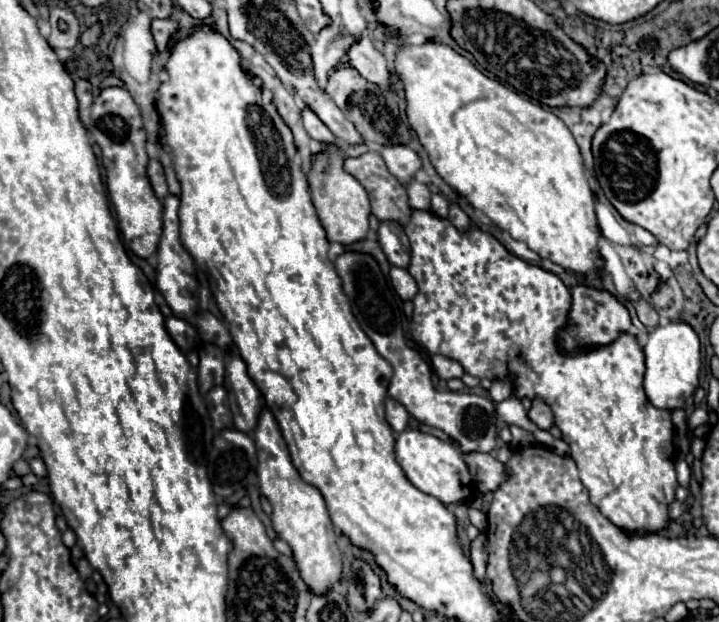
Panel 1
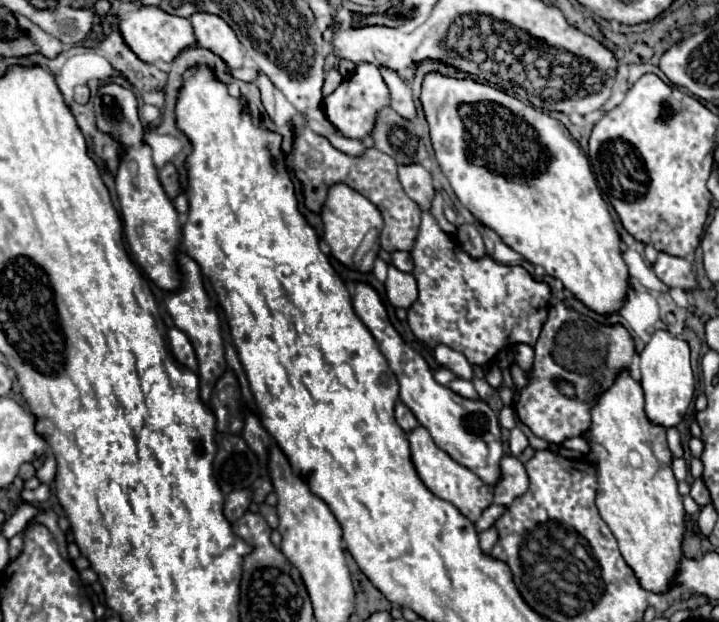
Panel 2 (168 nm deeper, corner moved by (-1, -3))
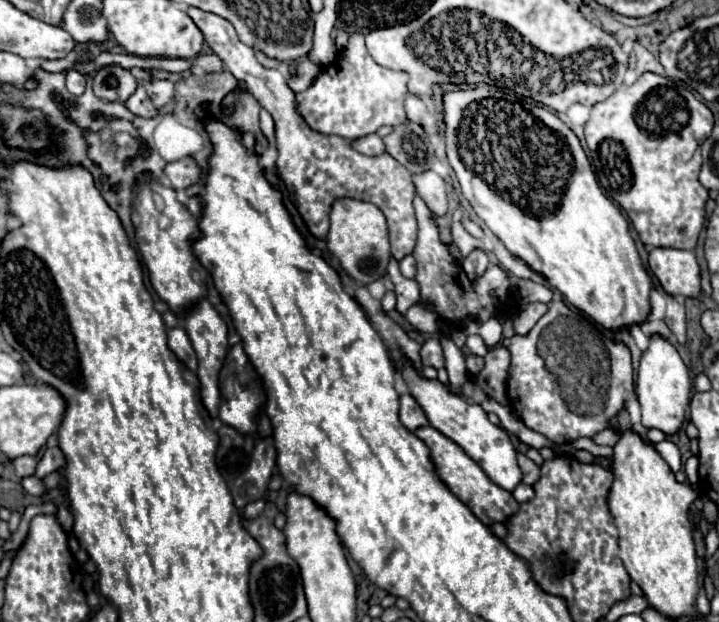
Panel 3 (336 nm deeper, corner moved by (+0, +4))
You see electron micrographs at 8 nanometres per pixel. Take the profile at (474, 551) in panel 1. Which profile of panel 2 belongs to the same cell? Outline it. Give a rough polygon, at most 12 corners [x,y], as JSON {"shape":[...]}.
{"shape":[[491,526],[479,534],[483,552],[497,542],[497,530]]}

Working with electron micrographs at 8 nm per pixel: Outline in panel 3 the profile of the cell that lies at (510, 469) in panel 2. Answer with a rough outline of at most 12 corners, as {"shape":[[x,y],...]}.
{"shape":[[518,453],[522,469],[522,483],[534,485],[540,477],[534,465],[524,453]]}

